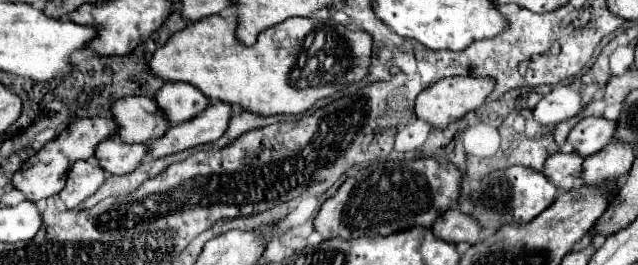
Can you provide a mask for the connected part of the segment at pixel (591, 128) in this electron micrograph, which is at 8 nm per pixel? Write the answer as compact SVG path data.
M584 117L570 131L568 141L574 145L574 151L588 157L608 145L608 141L614 137L616 125L616 121L608 121L604 117Z

